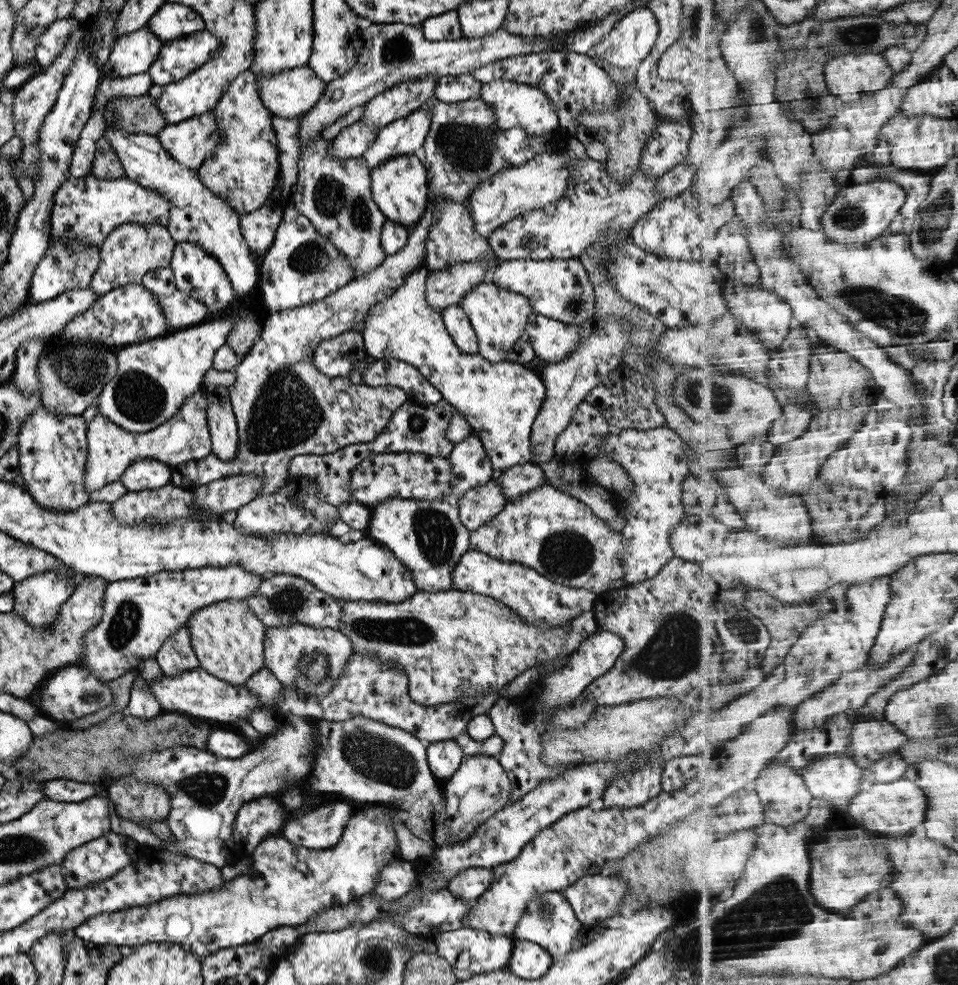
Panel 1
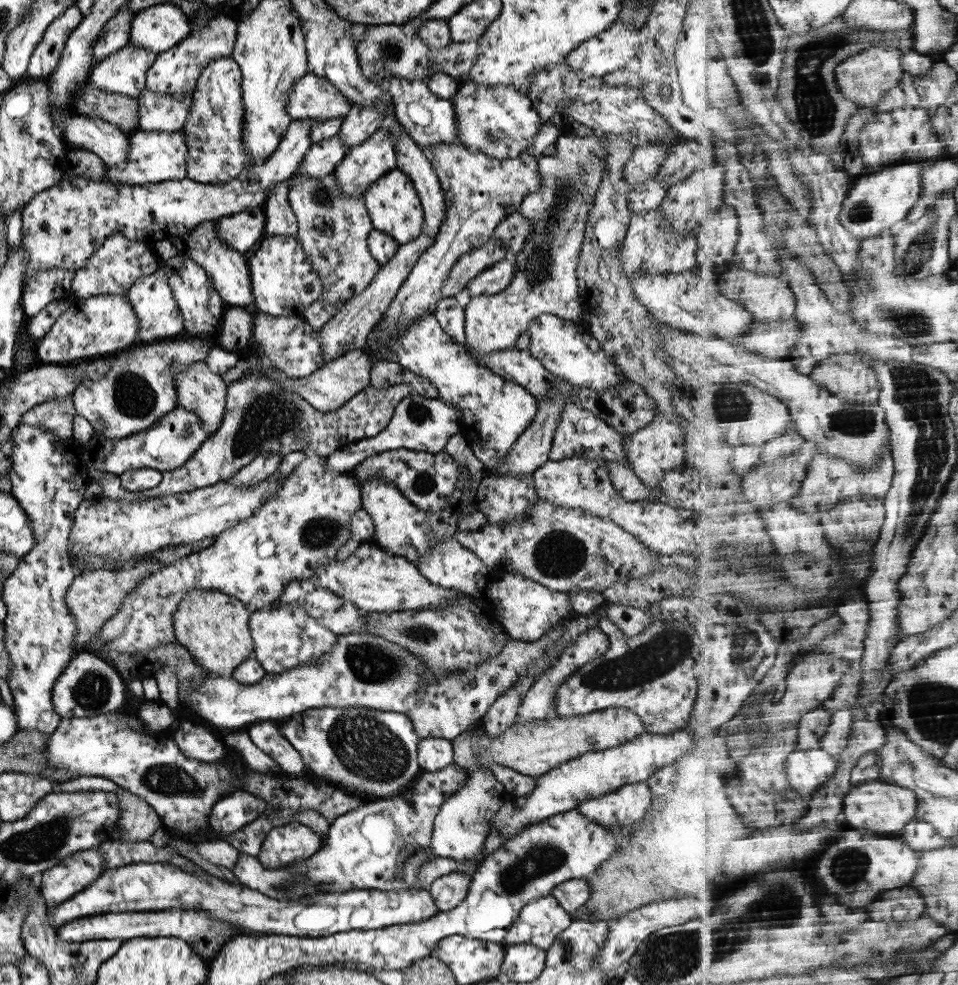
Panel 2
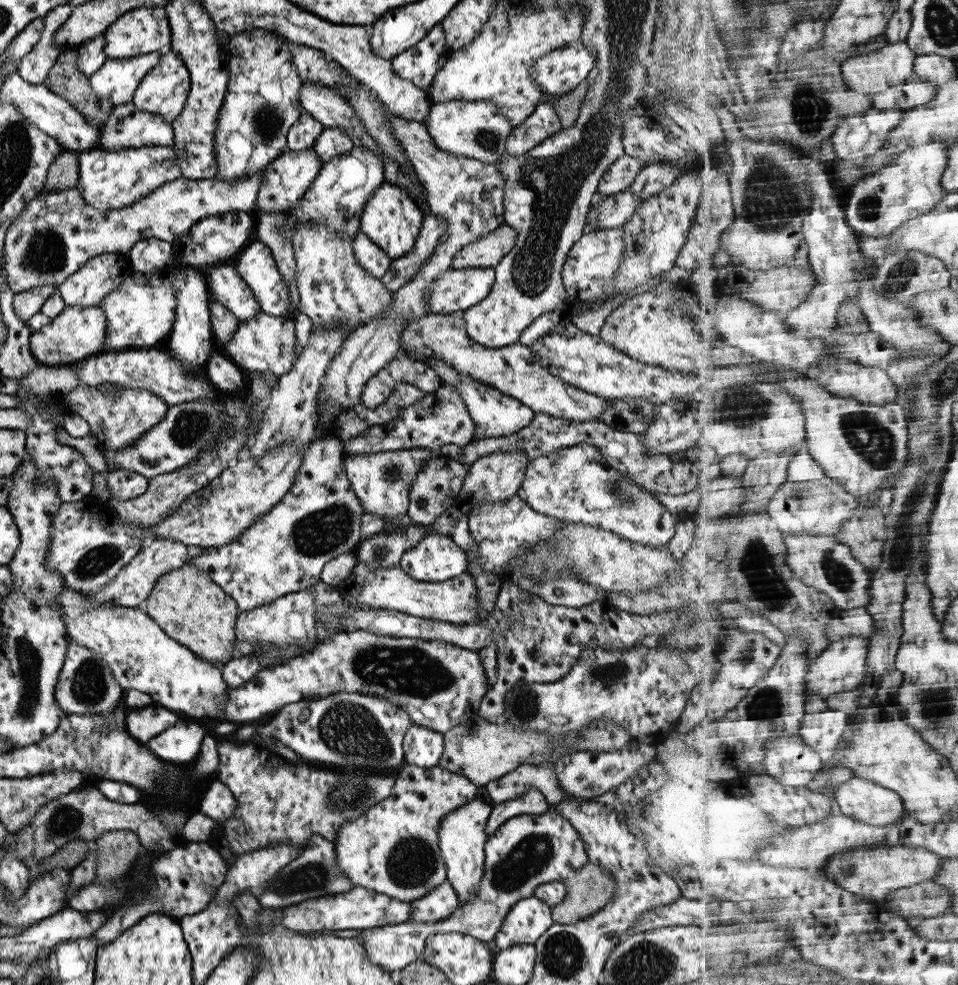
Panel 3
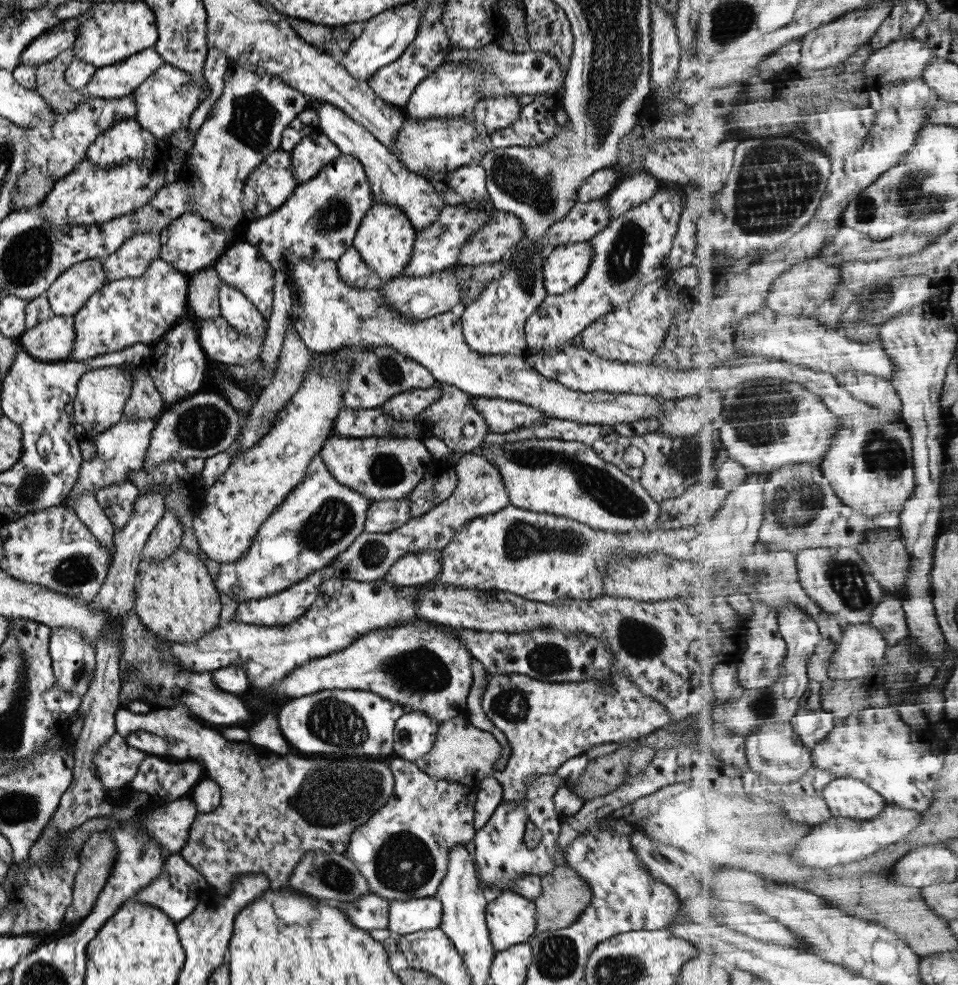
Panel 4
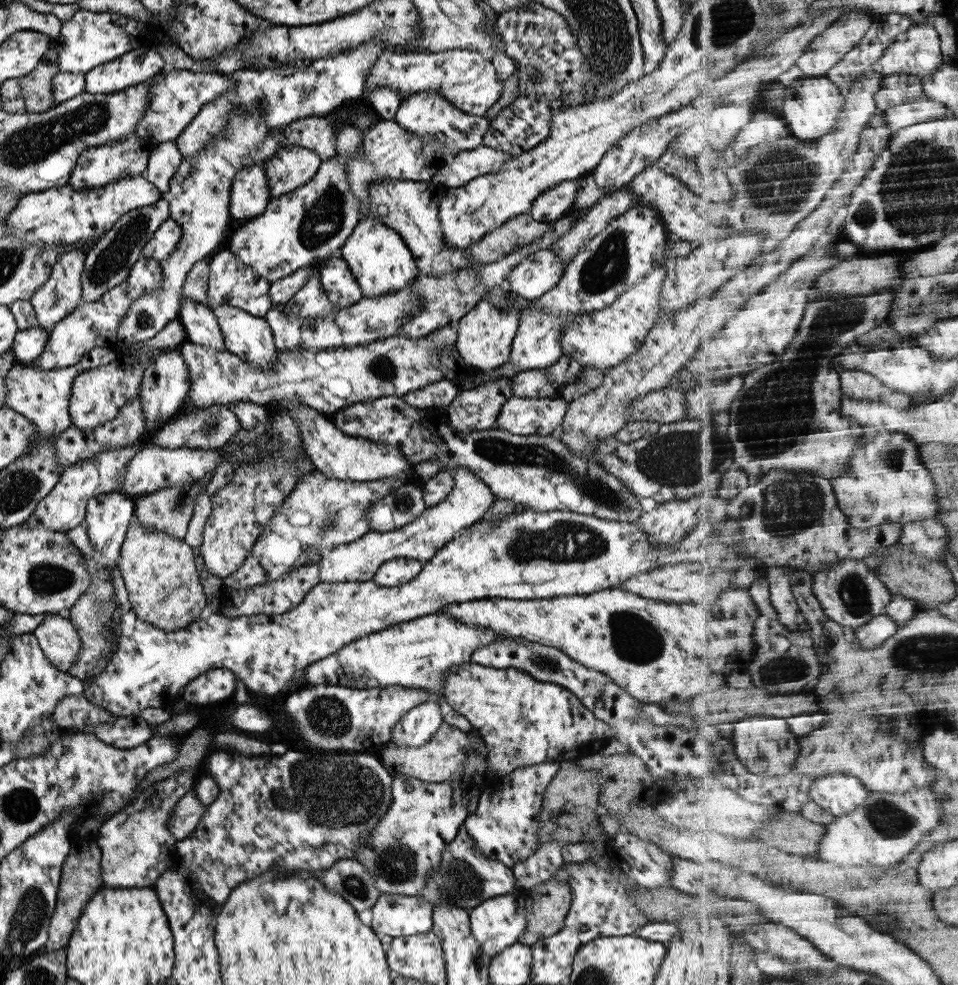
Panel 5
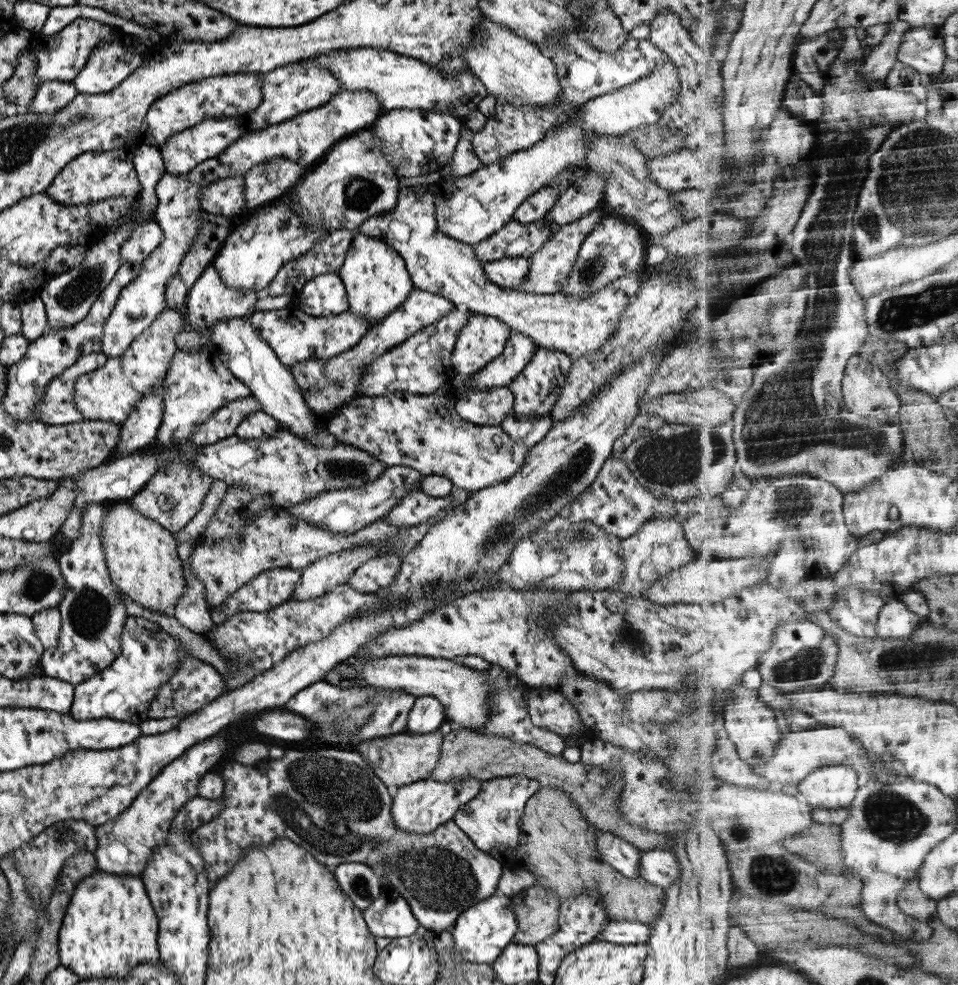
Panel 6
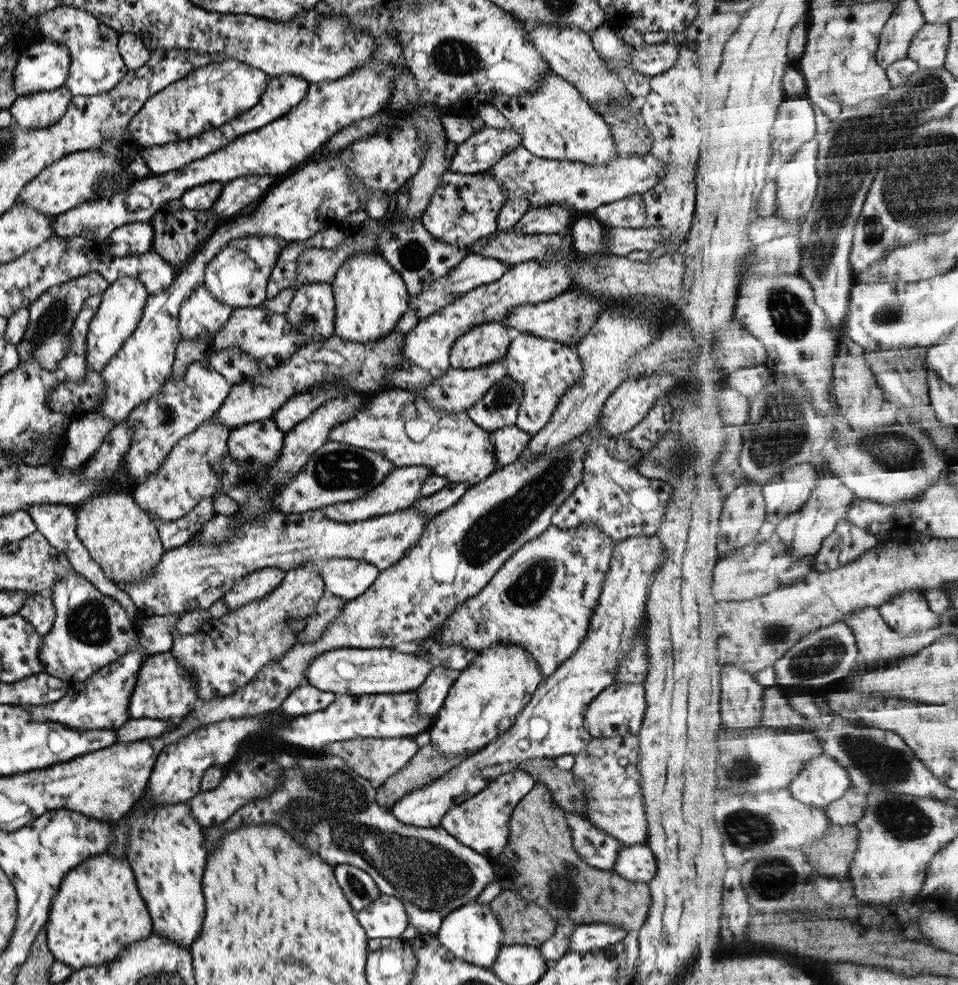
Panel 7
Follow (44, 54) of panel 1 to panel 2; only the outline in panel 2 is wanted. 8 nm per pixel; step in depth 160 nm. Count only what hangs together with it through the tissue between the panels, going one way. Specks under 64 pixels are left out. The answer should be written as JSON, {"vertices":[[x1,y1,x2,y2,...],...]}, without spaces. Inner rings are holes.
{"vertices":[[69,6,67,10,52,20,43,31,41,40,36,44,26,66,29,78,47,78,56,67,69,33,82,19,77,6]]}

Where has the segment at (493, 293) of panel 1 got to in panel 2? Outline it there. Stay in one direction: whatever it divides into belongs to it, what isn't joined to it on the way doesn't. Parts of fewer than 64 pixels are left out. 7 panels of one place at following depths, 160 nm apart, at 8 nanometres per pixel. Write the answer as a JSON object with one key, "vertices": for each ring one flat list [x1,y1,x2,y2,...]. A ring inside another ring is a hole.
{"vertices":[[593,130,592,135,584,137,562,131,555,139,555,154,536,157,536,171,541,179,541,188,525,194,516,210,532,226,530,235,524,240,519,252,519,270,513,273,509,284,503,290,495,294,474,296,464,306,464,338,473,352,493,354,512,349,516,345,517,337,526,332,529,323,543,313,584,324,576,285,576,264,584,239,584,224,588,210,604,171,608,155,605,154,607,140,607,134,601,134,596,130]]}

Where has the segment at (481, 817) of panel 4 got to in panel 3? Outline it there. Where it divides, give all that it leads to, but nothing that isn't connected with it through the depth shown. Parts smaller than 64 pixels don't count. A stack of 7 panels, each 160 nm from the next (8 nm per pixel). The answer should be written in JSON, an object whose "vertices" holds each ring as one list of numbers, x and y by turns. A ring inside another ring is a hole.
{"vertices":[[519,764,511,773,489,781,485,787,485,794,491,800,491,806,508,801,513,796,520,795,528,788,535,788,549,806,554,806,564,800,582,800,565,792,559,785,554,771,550,766]]}

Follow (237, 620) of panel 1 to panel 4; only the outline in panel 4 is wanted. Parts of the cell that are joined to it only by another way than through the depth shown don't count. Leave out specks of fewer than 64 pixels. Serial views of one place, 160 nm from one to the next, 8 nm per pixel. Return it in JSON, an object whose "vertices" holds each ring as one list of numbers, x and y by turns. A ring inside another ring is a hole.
{"vertices":[[177,547,160,561,138,562,132,610,139,621,161,640,192,643,215,628,221,604,207,569,191,551]]}

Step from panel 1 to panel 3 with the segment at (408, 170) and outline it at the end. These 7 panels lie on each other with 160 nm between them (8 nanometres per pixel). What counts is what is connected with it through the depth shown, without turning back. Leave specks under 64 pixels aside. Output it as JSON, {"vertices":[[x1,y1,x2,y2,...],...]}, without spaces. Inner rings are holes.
{"vertices":[[383,181,363,207,359,231,373,241,373,244,376,244,392,261,411,252,423,217,419,207,409,198,405,190]]}

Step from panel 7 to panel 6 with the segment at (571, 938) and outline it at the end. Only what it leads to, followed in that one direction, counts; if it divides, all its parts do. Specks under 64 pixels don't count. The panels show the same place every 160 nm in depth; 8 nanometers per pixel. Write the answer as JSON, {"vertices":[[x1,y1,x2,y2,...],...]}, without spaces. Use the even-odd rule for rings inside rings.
{"vertices":[[609,921,595,940,611,944,644,944,649,936,647,924,635,921]]}

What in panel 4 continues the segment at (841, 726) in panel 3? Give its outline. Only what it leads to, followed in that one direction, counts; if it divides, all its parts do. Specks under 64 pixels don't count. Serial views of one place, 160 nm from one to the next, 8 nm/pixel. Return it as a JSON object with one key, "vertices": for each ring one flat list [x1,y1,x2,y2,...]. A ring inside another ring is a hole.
{"vertices":[[822,708,816,711,800,711,792,718,791,723,805,746,812,749,834,730,836,719,834,713]]}

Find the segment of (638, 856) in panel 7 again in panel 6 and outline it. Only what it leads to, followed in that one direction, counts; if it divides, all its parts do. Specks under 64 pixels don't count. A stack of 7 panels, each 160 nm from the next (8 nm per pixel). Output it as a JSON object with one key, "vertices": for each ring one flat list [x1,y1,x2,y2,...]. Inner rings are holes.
{"vertices":[[640,850,639,878,662,890,669,888,680,875,680,868,671,852,663,850]]}

